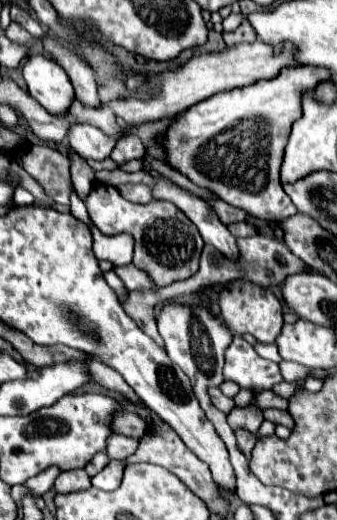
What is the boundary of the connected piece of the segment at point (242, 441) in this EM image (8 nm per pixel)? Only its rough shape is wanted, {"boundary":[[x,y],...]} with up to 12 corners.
{"boundary":[[234,429],[240,451],[250,459],[256,437],[248,429]]}

